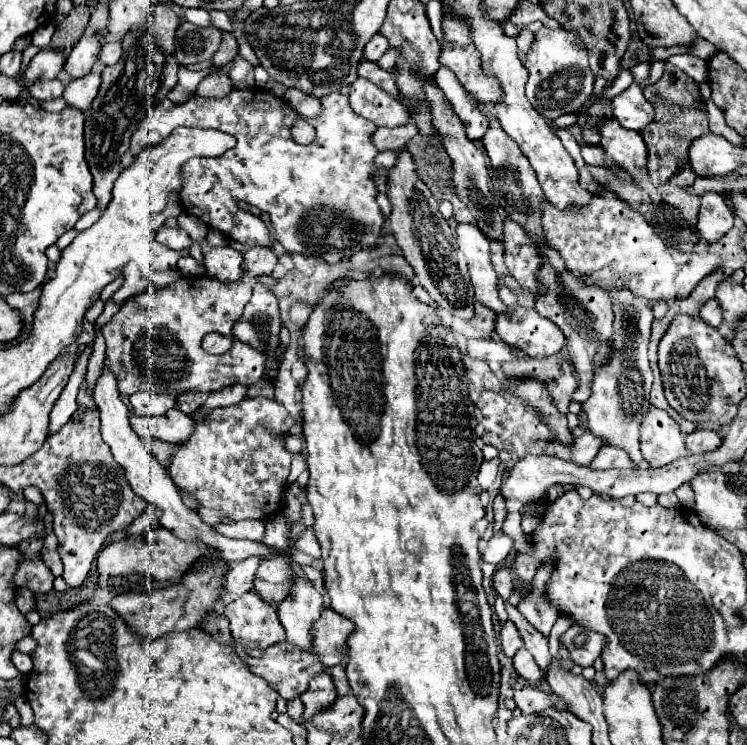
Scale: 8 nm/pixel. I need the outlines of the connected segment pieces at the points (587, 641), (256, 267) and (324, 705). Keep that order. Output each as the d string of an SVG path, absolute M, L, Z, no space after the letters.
M572 625L562 635L562 641L566 643L574 663L578 663L582 667L594 665L594 661L598 657L602 657L602 651L606 649L606 637L602 637L594 631L588 631L582 625Z
M252 247L244 255L244 269L246 275L270 275L274 265L278 263L278 257L272 247Z
M328 671L320 673L320 677L314 677L314 681L310 681L310 689L300 699L304 703L302 725L306 725L314 715L324 713L336 699L336 689Z

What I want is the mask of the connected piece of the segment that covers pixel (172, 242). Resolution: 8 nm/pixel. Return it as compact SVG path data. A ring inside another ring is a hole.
M166 225L158 229L156 241L162 243L162 245L166 245L166 247L170 247L170 249L176 249L176 251L188 249L190 243L192 243L190 235L184 229L180 229L180 227L174 227L172 229L172 227L166 227Z

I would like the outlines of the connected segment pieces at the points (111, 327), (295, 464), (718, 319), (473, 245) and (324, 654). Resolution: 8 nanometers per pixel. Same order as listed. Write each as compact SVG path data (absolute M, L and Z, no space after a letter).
M182 277L162 289L156 289L156 287L148 287L144 293L136 295L136 297L130 297L120 309L118 313L102 327L102 333L104 333L104 339L106 339L106 363L110 365L110 369L114 369L114 375L116 375L116 381L118 381L118 393L120 395L134 395L138 391L154 391L154 393L164 393L164 395L182 395L182 393L188 393L188 391L220 391L224 387L230 387L230 385L236 385L236 383L242 383L242 385L254 385L256 381L260 381L260 377L264 375L266 371L266 351L260 351L260 349L254 349L252 345L248 343L242 343L238 339L232 339L232 347L228 353L216 357L216 355L208 355L202 347L200 347L200 341L206 333L220 333L220 335L226 335L230 337L232 335L232 327L242 319L242 313L244 313L244 307L246 303L250 301L250 295L252 295L252 285L248 281L240 281L240 283L222 283L218 279L212 279L212 277Z
M299 457L298 459L293 459L291 463L291 472L286 480L284 485L284 489L287 489L291 483L293 483L298 476L307 469L306 461L303 457Z
M716 299L706 301L706 305L700 309L700 319L706 321L710 327L718 327L722 323L722 309Z
M460 223L456 227L456 241L458 249L464 253L468 261L476 301L490 307L496 315L506 313L508 307L502 303L498 295L498 275L490 261L490 243L486 241L486 237L478 231L478 227Z
M330 607L322 609L318 625L314 625L314 649L326 667L338 665L348 659L348 637L354 633L354 623Z

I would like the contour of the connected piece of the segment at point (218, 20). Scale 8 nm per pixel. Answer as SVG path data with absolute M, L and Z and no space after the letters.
M210 11L210 21L214 27L218 27L222 31L232 31L232 25L230 25L228 15L222 13L222 11Z

